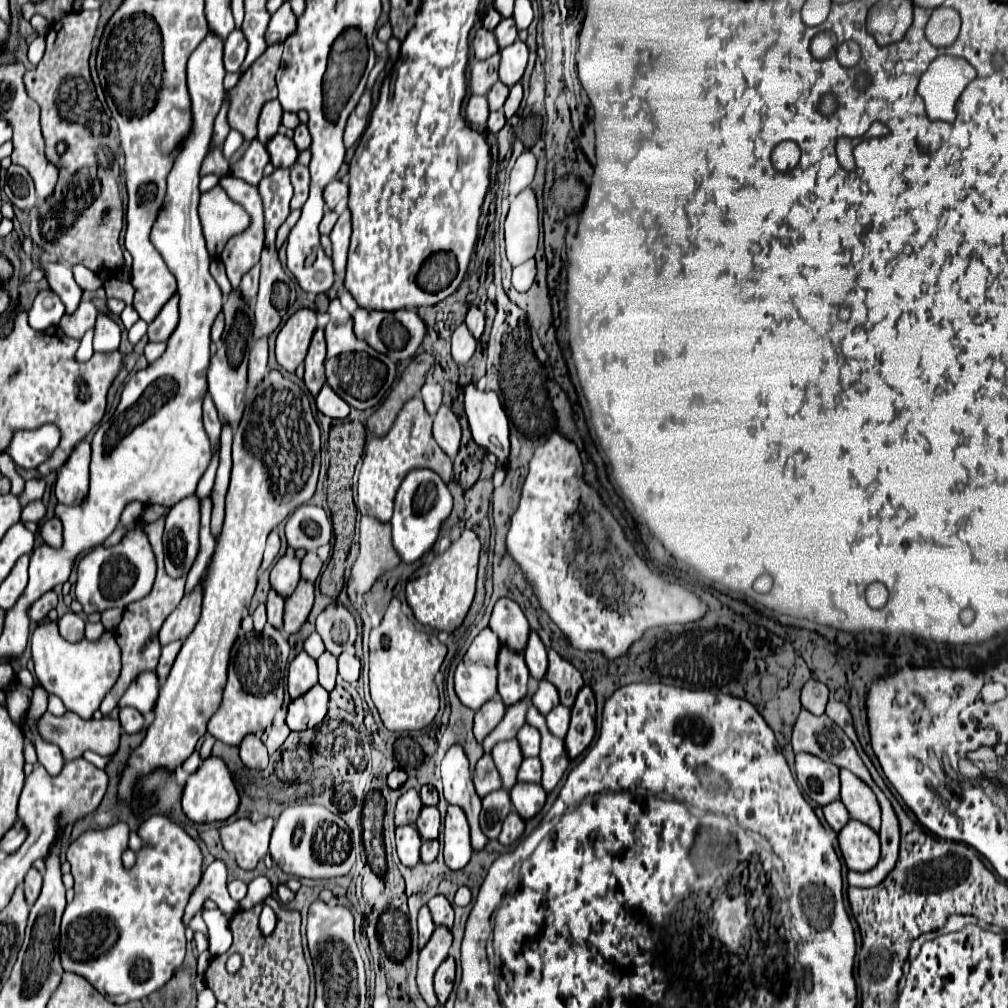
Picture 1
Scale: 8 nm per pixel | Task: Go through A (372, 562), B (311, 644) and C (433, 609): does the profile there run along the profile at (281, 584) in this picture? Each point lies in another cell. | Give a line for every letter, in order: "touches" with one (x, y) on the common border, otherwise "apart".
A: apart
B: apart
C: apart

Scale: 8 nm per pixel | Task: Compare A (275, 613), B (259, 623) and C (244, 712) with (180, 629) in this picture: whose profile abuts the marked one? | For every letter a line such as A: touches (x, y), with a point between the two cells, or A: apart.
A: apart
B: apart
C: apart

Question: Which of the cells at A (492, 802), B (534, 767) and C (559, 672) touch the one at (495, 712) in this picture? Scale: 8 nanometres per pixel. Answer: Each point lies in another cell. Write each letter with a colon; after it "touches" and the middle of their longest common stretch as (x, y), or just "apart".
A: apart
B: apart
C: apart

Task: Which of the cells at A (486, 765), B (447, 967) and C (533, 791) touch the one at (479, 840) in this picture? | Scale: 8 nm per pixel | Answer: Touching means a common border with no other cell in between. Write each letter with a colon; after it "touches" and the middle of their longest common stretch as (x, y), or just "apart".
A: touches (475, 787)
B: apart
C: apart

